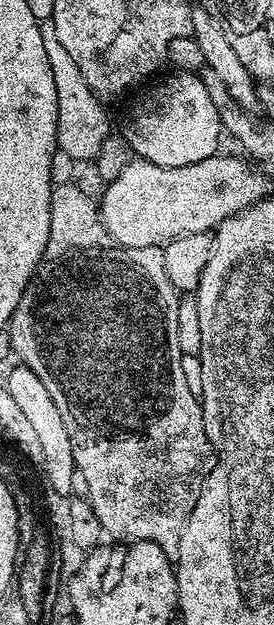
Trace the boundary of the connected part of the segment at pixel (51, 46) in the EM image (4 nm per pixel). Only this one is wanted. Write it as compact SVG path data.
M53 23L42 24L44 50L48 53L48 66L52 66L52 82L56 82L56 106L58 107L58 148L70 154L77 162L93 161L100 150L100 142L111 131L106 121L106 112L102 109L103 101L84 82L80 66L72 62L68 50L64 50L60 38L56 38Z

